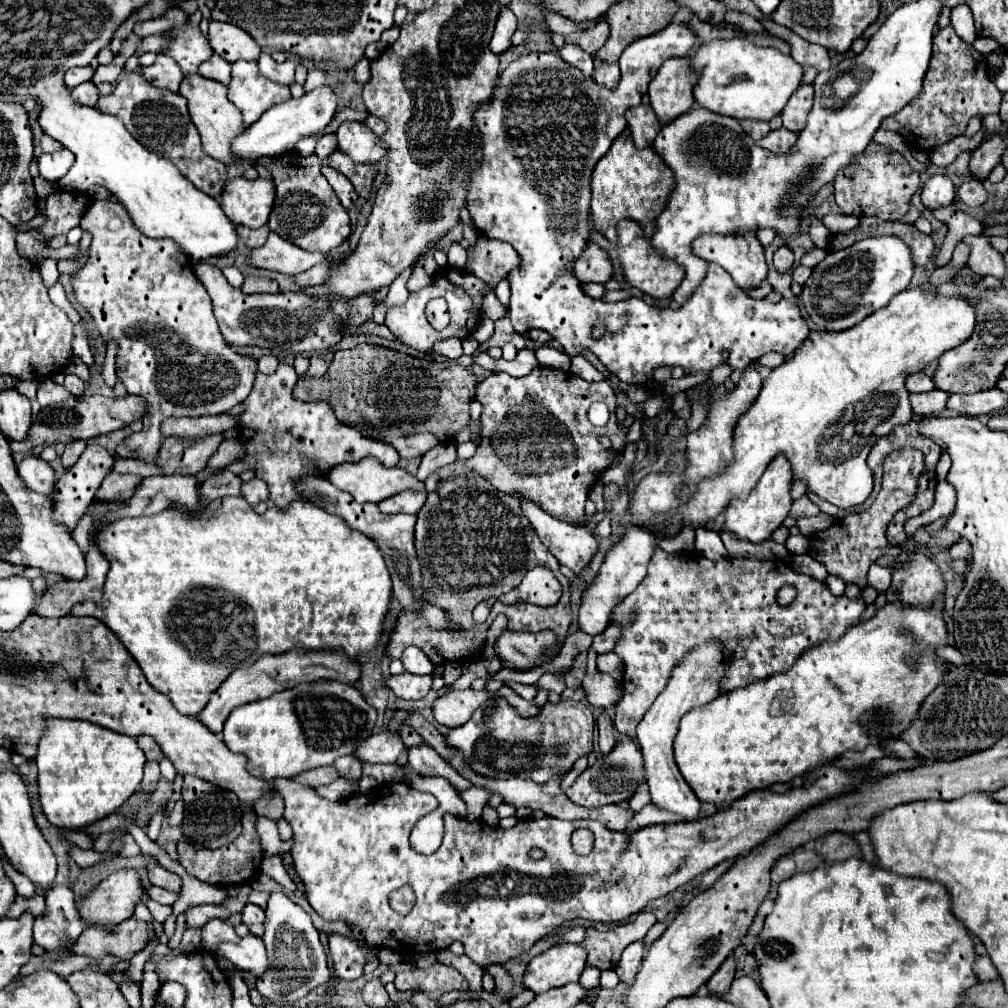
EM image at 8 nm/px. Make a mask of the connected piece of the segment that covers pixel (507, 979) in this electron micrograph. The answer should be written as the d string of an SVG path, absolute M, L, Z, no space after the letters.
M489 965L487 971L495 977L495 993L501 995L503 999L509 999L511 991L513 991L513 979L511 979L511 975L501 965Z

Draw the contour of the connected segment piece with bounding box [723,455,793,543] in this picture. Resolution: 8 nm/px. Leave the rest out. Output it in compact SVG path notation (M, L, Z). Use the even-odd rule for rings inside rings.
M777 455L757 481L757 487L749 493L747 499L733 499L725 511L725 523L723 529L735 533L739 539L747 539L753 543L761 543L771 537L771 533L785 521L791 509L791 483L793 483L793 473L789 467L789 461L785 455Z

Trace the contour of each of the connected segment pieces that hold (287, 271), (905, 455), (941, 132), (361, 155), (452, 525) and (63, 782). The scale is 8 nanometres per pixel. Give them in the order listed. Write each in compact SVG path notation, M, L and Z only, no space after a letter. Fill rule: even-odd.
M271 233L263 247L251 251L249 265L259 267L259 269L277 271L283 275L299 275L299 273L311 269L313 265L321 263L323 259L325 259L323 253L303 251L301 247Z
M897 449L885 455L883 461L883 489L877 495L875 503L863 513L849 513L845 519L835 521L829 529L817 531L809 535L807 553L823 563L831 575L839 575L845 583L857 583L861 589L867 587L867 571L883 555L897 555L897 545L892 547L885 537L885 531L893 515L913 503L913 495L917 489L917 479L923 471L925 457L919 449Z
M945 27L939 29L933 39L933 57L925 73L921 95L893 117L887 117L881 123L881 129L899 133L915 149L931 151L959 135L965 135L971 117L999 113L999 103L1001 91L989 79L987 59L975 51L973 45L957 37L953 27Z
M345 121L337 129L339 149L349 155L355 163L377 163L385 157L385 143L359 121Z
M465 473L439 481L437 491L429 493L417 513L415 549L421 563L425 597L431 599L431 605L441 607L455 625L449 625L447 629L451 633L445 635L439 633L441 629L429 627L417 609L401 609L385 649L389 659L399 659L409 645L425 649L425 655L429 655L435 665L479 659L485 649L481 647L481 639L487 639L487 633L477 633L479 627L471 619L475 605L489 597L509 593L521 583L525 573L537 565L551 569L555 577L561 575L557 559L539 541L529 519L525 519L519 497L497 491L489 481L481 479L481 475ZM455 631L461 635L455 635Z
M45 719L45 731L39 741L35 763L39 767L39 795L47 821L59 829L83 829L109 813L115 813L137 791L143 779L145 755L137 747L137 741L129 735L113 733L85 721Z

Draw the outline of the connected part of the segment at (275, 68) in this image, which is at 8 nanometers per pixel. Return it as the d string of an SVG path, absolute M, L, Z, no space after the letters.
M263 51L257 59L257 65L259 65L259 71L261 75L265 75L267 79L275 81L275 83L281 83L281 85L291 85L295 79L295 63L291 59L283 61L283 63L277 63L273 61L273 57Z

